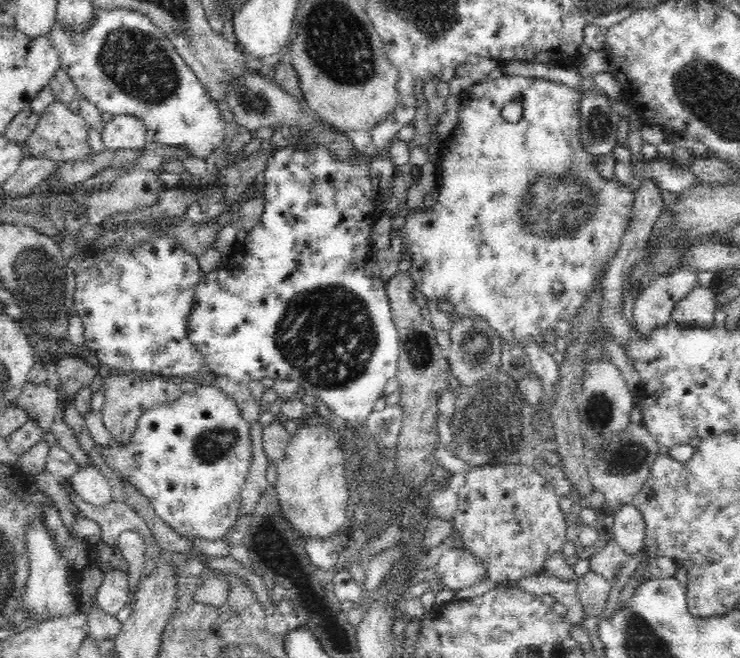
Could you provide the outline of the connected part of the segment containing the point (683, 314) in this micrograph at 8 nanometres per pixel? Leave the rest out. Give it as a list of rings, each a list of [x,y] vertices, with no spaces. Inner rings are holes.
[[[698,285],[674,307],[670,320],[681,327],[710,328],[716,320],[716,293],[711,287]]]

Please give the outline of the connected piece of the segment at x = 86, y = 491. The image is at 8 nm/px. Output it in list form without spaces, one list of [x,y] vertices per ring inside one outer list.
[[[90,462],[86,466],[78,465],[70,478],[73,490],[90,504],[100,506],[112,502],[112,490],[103,472]]]

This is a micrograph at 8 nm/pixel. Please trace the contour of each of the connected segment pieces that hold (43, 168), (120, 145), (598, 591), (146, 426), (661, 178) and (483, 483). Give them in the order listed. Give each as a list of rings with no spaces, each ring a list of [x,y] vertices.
[[[28,157],[7,182],[2,184],[4,197],[16,199],[32,193],[35,187],[60,172],[64,161],[52,158]]]
[[[114,115],[100,130],[106,151],[140,149],[148,144],[146,127],[137,116]]]
[[[588,570],[577,581],[577,595],[584,605],[587,616],[600,618],[608,604],[612,583],[595,570]]]
[[[213,384],[199,385],[191,392],[182,392],[176,400],[164,400],[162,404],[150,406],[138,419],[136,431],[125,447],[116,447],[113,445],[108,449],[102,448],[101,453],[105,455],[106,462],[109,462],[109,465],[114,470],[117,472],[124,471],[124,473],[129,474],[129,476],[133,478],[135,485],[148,497],[148,500],[150,500],[156,514],[166,524],[169,524],[171,528],[174,529],[174,532],[178,532],[180,536],[184,536],[184,538],[188,539],[206,538],[206,540],[225,540],[226,534],[236,526],[238,518],[242,516],[242,491],[246,484],[250,467],[254,462],[253,442],[255,440],[252,438],[251,426],[252,422],[246,420],[240,407],[229,394],[216,388]]]
[[[655,158],[647,164],[649,178],[659,190],[678,194],[685,189],[699,186],[699,182],[686,167],[676,168],[670,160]]]
[[[507,464],[494,465],[483,467],[474,467],[465,478],[465,483],[459,486],[457,492],[457,511],[454,519],[453,528],[460,532],[462,536],[463,547],[468,549],[481,563],[484,565],[484,578],[494,582],[494,584],[506,585],[508,582],[518,582],[518,580],[527,579],[534,575],[544,573],[544,565],[546,561],[554,554],[554,552],[561,552],[564,543],[567,541],[567,524],[565,521],[565,514],[560,509],[560,498],[556,495],[555,485],[542,476],[536,469],[526,464]]]

